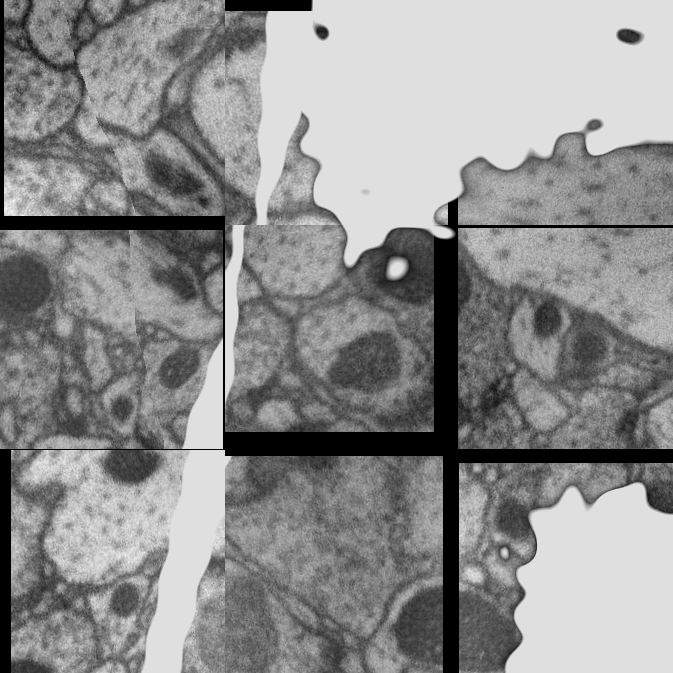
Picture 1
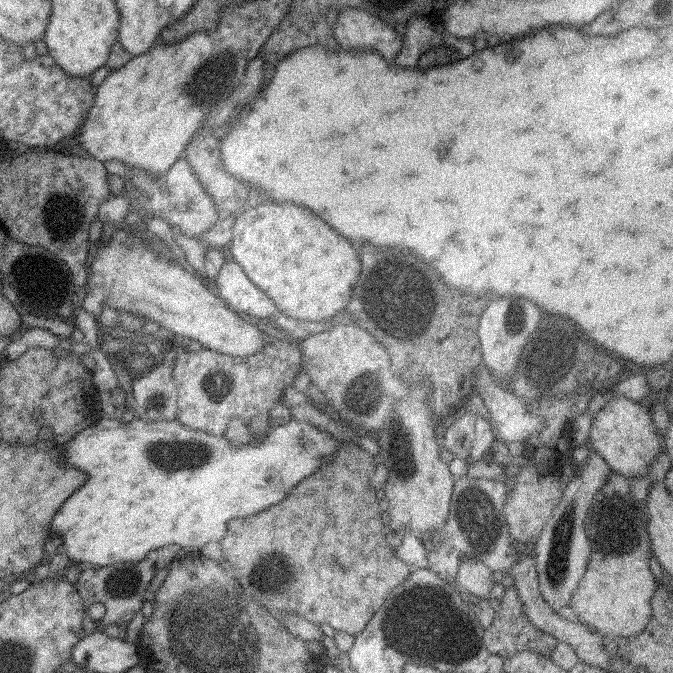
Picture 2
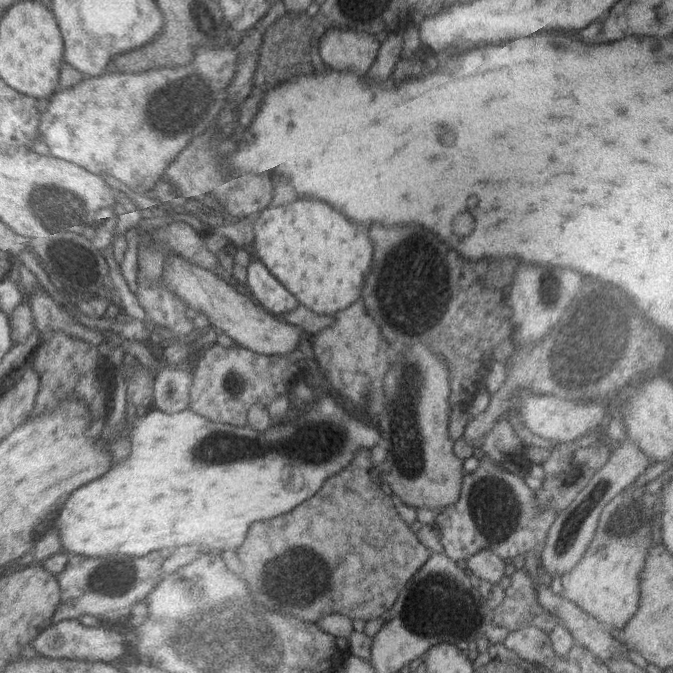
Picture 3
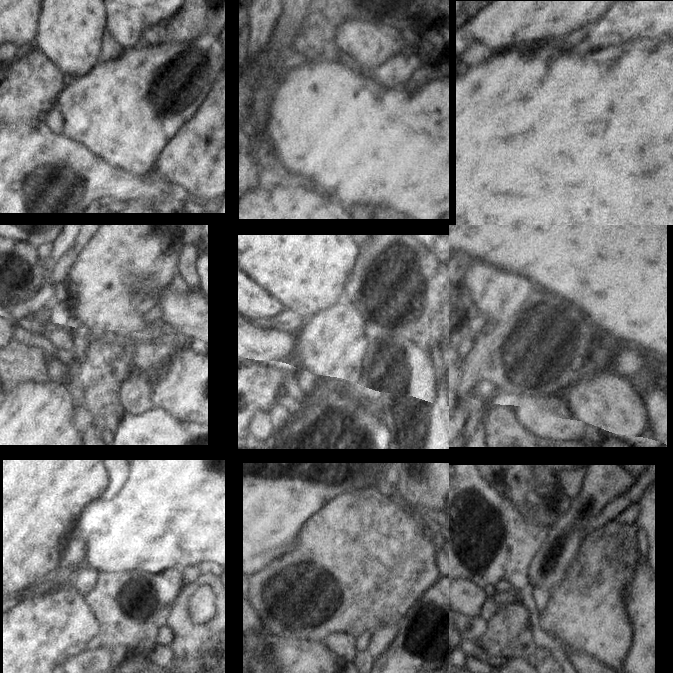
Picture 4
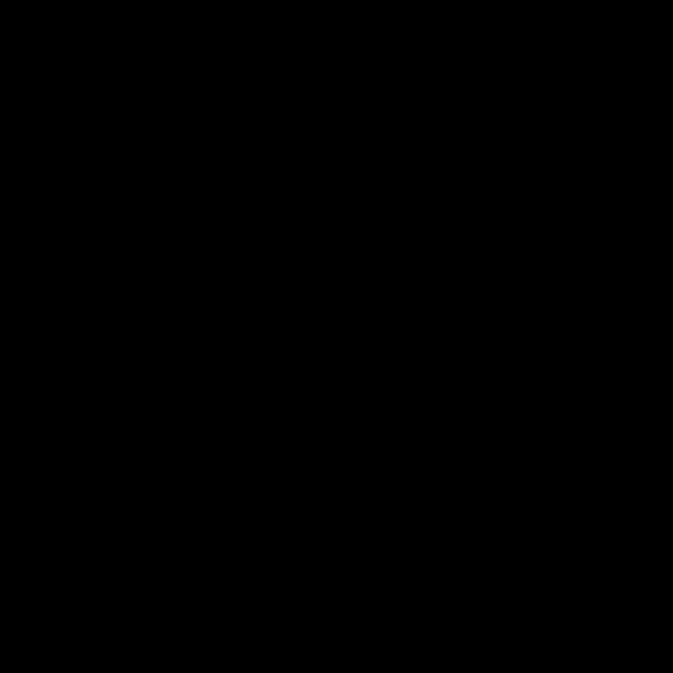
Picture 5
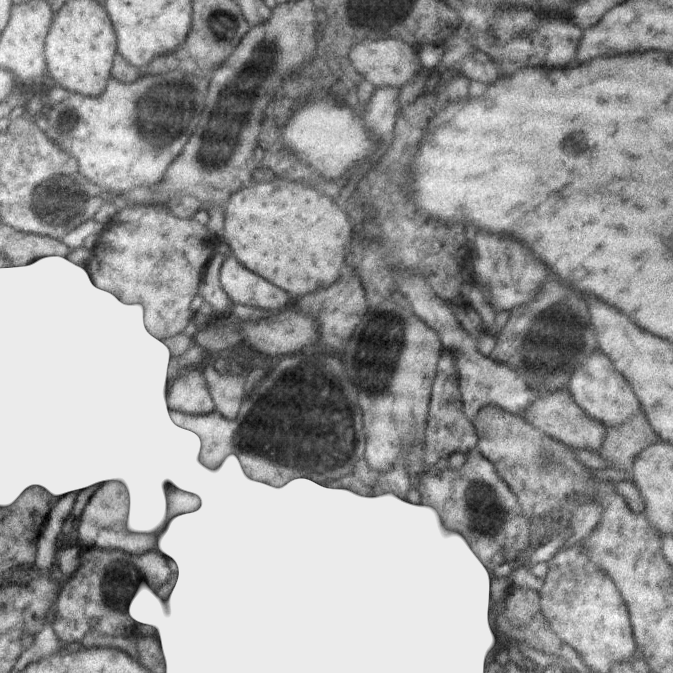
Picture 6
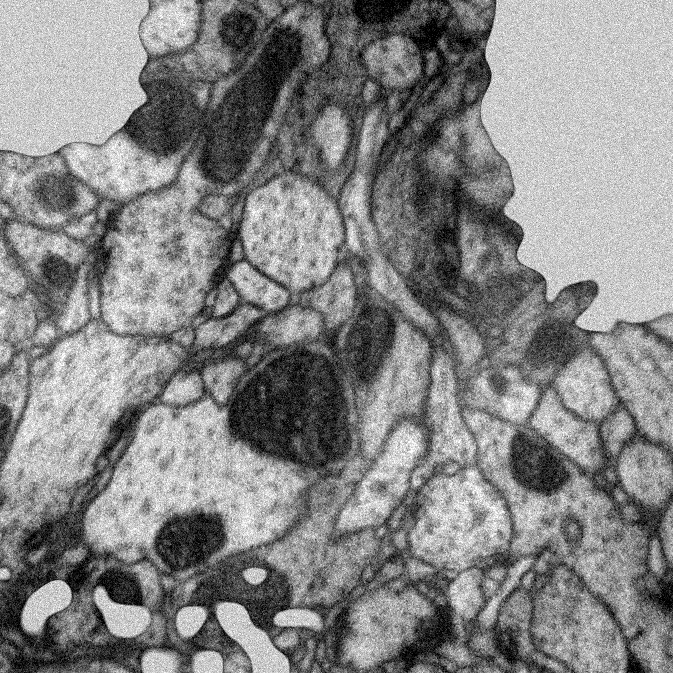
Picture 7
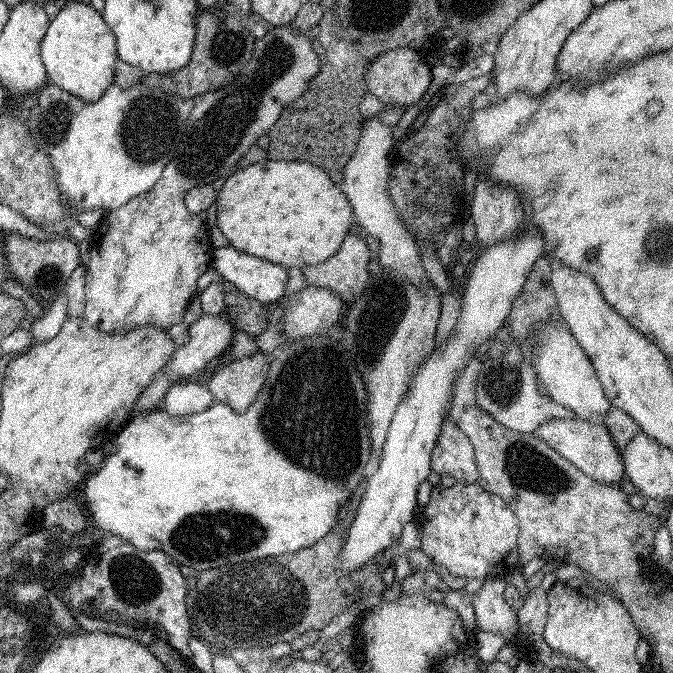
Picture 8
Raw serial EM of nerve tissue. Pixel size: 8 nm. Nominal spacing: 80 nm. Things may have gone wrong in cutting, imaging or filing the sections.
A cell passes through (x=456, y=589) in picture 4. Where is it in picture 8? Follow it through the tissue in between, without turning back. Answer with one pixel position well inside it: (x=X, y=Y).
(x=492, y=614)

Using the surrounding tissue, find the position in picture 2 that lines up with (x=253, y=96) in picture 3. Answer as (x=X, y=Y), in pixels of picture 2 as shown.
(x=268, y=71)

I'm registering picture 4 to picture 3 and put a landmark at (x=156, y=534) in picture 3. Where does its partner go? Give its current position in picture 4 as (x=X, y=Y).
(x=166, y=552)

